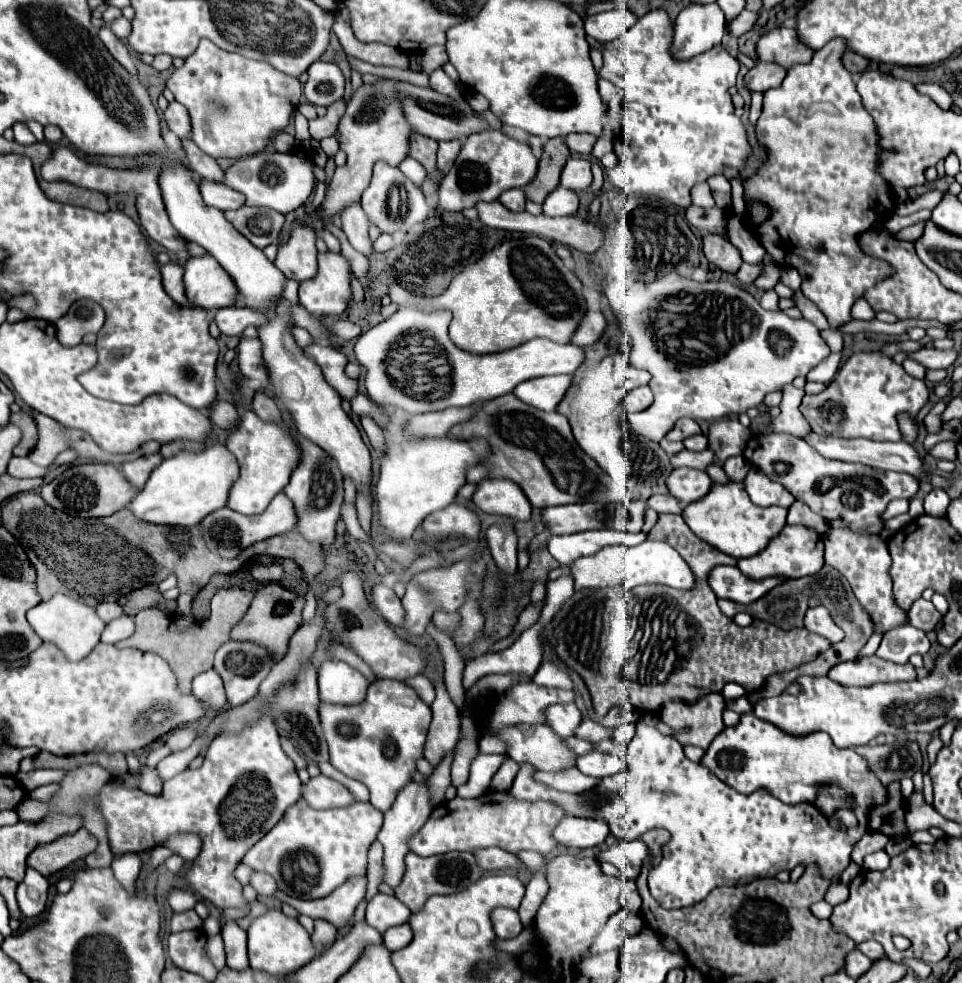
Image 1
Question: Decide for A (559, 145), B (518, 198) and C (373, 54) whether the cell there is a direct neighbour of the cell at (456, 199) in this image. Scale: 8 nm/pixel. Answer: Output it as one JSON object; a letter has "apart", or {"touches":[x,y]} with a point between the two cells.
{"A":{"touches":[534,176]},"B":{"touches":[509,189]},"C":"apart"}

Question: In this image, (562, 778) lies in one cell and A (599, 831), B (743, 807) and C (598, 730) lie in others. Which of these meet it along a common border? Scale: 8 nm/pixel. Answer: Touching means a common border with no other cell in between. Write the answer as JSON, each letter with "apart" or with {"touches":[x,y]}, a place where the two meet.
{"A":"apart","B":{"touches":[560,790]},"C":"apart"}

